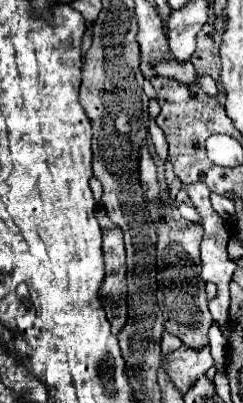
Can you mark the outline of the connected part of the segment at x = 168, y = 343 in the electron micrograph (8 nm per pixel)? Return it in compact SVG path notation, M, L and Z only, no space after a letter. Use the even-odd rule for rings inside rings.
M164 332L164 334L162 334L162 360L166 362L168 354L172 354L174 350L178 350L180 346L182 346L182 342L180 342L176 336Z

